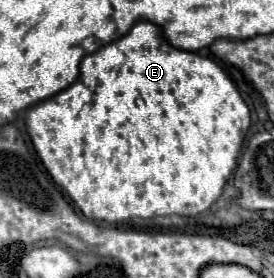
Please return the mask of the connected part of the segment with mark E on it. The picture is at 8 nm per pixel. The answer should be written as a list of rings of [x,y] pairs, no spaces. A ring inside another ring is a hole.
[[[141,21],[141,23],[133,25],[133,29],[127,35],[123,35],[121,39],[97,49],[95,53],[85,55],[85,59],[79,65],[79,79],[71,87],[67,87],[65,91],[55,95],[53,99],[41,101],[35,107],[31,107],[27,111],[25,123],[27,123],[27,131],[31,135],[33,147],[39,153],[49,175],[53,177],[53,181],[59,187],[63,187],[69,193],[69,197],[83,211],[83,215],[87,219],[95,219],[95,221],[119,223],[119,221],[137,219],[137,217],[139,219],[165,217],[165,215],[191,217],[191,215],[197,215],[197,213],[209,209],[217,201],[217,197],[223,193],[227,179],[231,177],[231,173],[237,167],[237,157],[239,157],[243,139],[249,131],[251,117],[249,117],[249,107],[245,105],[237,87],[233,85],[233,81],[229,79],[229,75],[219,62],[212,57],[205,57],[199,53],[181,51],[181,49],[171,47],[165,41],[165,37],[161,35],[161,29],[157,25]]]

